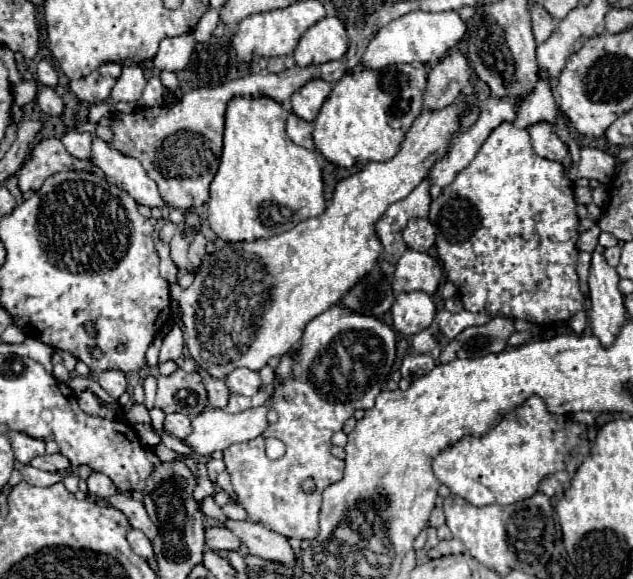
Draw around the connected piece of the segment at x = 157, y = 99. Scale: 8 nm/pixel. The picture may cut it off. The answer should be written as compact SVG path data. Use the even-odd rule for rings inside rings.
M151 77L147 81L143 97L139 99L139 105L141 107L157 107L157 105L163 103L163 93L165 93L165 87L163 87L161 79L159 77Z

